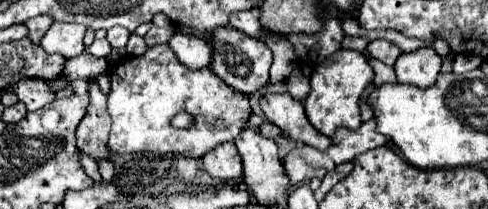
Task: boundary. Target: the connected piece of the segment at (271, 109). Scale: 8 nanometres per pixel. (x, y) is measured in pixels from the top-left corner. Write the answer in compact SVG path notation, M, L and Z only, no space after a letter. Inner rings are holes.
M266 92L260 98L260 108L262 108L268 122L282 128L296 142L310 144L310 146L314 146L318 150L326 150L332 144L328 136L318 134L310 126L302 102L294 100L288 92L282 92L282 94Z

